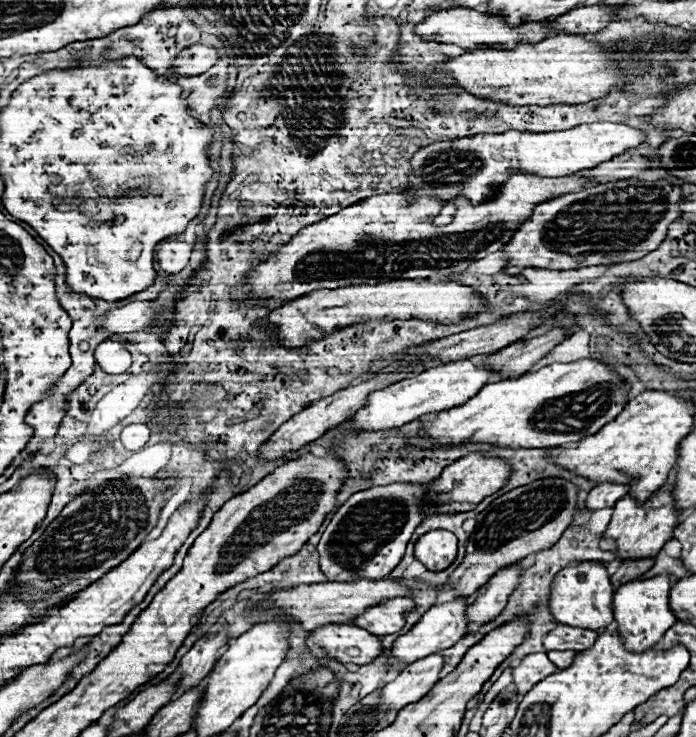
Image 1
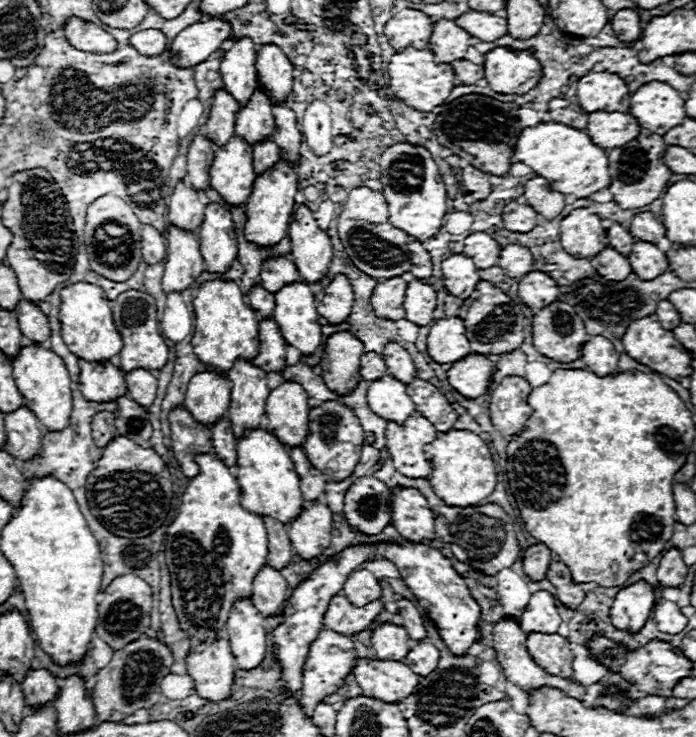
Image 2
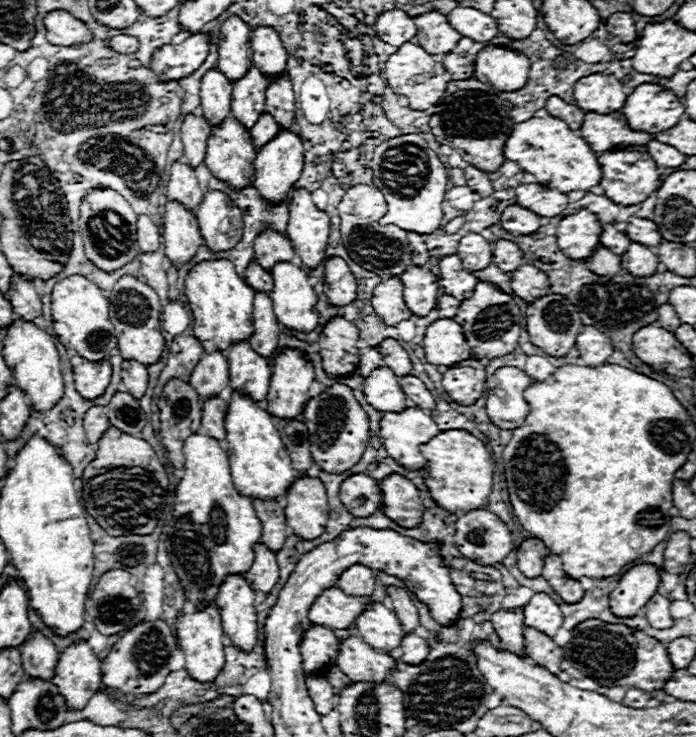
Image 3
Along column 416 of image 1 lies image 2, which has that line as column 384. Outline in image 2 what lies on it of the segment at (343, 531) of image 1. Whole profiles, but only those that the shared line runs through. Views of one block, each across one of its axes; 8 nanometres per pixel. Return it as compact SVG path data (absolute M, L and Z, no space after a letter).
M358 478L346 492L344 518L364 534L378 534L390 524L390 488L378 478Z

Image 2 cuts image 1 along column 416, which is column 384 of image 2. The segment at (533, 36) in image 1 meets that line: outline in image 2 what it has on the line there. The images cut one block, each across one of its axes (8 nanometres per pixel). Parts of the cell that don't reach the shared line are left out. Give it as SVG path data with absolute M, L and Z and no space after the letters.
M406 8L384 24L384 36L392 48L413 46L422 49L428 46L432 24L434 22L420 10Z

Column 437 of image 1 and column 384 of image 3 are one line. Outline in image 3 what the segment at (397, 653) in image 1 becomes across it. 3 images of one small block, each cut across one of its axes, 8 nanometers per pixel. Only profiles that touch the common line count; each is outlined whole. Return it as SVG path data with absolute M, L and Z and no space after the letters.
M372 602L364 610L364 614L356 620L356 628L360 638L380 652L390 652L398 648L406 634L396 614L380 602Z

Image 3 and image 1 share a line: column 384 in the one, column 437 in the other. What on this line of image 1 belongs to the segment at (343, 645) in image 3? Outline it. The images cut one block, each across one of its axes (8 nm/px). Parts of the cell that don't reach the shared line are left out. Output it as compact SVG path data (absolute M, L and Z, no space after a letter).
M430 654L408 664L392 682L388 682L380 692L382 710L402 710L408 704L424 698L428 690L440 680L440 670L444 658L440 654Z

